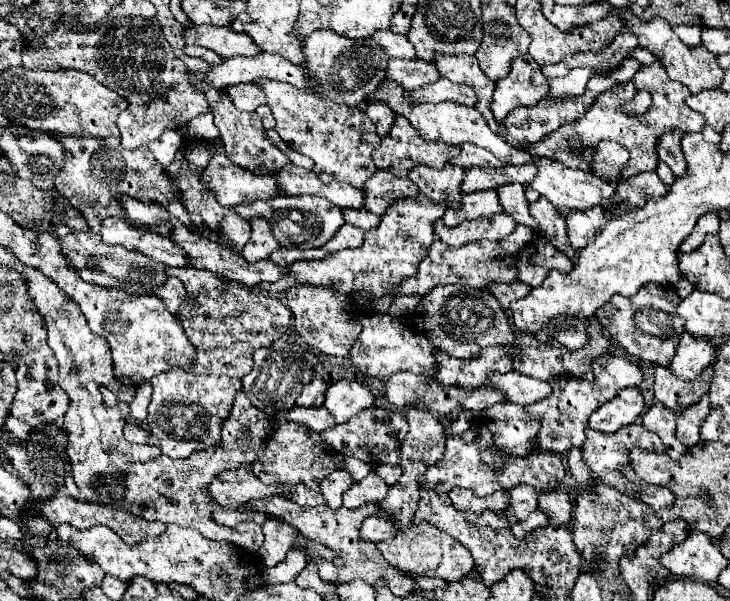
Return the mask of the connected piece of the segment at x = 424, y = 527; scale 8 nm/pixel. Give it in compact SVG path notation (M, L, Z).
M412 524L398 536L377 542L376 546L390 564L394 564L400 570L414 572L420 576L440 576L446 582L458 582L458 580L470 576L470 572L474 570L474 560L472 560L470 552L466 548L462 548L462 544L458 540L446 536L432 524L418 524L418 526Z

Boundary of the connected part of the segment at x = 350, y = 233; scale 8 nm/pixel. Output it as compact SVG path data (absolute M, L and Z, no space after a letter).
M344 224L338 234L326 244L322 246L326 252L340 252L340 250L346 250L346 248L360 248L364 242L364 230L360 228L354 228L350 224Z

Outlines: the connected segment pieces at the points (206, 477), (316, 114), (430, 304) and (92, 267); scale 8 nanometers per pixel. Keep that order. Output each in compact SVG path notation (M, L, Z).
M236 402L232 408L230 418L222 426L222 444L218 448L208 448L204 452L196 452L186 460L172 460L166 456L160 456L156 460L130 464L126 472L122 472L126 492L122 498L110 496L110 502L106 506L122 512L130 512L134 516L142 516L144 520L158 520L164 524L178 524L178 526L192 526L202 532L202 536L210 540L226 540L238 544L238 548L244 548L248 552L258 552L264 534L262 526L246 520L240 522L234 528L222 526L216 520L212 520L214 512L220 512L220 504L214 504L208 494L208 484L216 478L216 474L238 468L242 464L254 464L258 456L264 450L264 432L270 428L270 418L246 402Z
M262 80L260 86L278 120L276 132L288 146L294 146L298 152L314 160L314 172L322 182L340 180L362 188L364 182L374 176L376 166L372 162L372 150L380 146L380 138L376 136L374 122L360 106L338 104L284 82Z
M440 284L420 300L418 312L420 320L416 326L448 356L472 360L480 356L482 348L514 344L514 328L508 324L508 314L488 290L466 288L464 284Z
M88 230L88 232L74 232L64 238L60 238L62 252L70 260L70 264L78 270L78 276L86 282L106 286L106 288L122 288L124 292L130 292L134 296L148 296L154 292L154 288L164 286L168 280L166 276L166 264L158 264L150 260L148 256L142 256L142 252L126 250L122 246L108 246L102 242L100 234Z

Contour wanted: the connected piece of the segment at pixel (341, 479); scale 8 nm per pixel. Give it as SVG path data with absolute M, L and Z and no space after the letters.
M336 470L330 476L326 476L320 484L320 490L326 496L326 504L330 508L340 508L342 494L346 492L346 488L350 488L350 484L354 484L354 480L346 470Z

